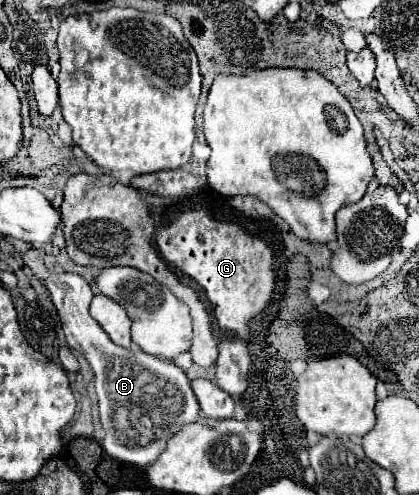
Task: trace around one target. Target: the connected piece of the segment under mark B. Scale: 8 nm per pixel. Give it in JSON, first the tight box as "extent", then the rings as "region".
{"extent":[22,248,200,468],"region":[[[40,248],[24,252],[22,260],[38,278],[46,280],[52,302],[60,314],[68,346],[82,352],[94,370],[100,418],[106,430],[102,440],[104,452],[120,462],[140,468],[150,466],[160,456],[158,452],[164,450],[164,444],[168,444],[168,438],[172,438],[172,434],[176,434],[188,422],[196,422],[200,416],[200,404],[192,394],[190,378],[172,362],[158,360],[142,350],[132,352],[116,346],[100,324],[88,314],[94,292],[82,276],[70,272],[50,274],[44,268],[44,250]]]}

